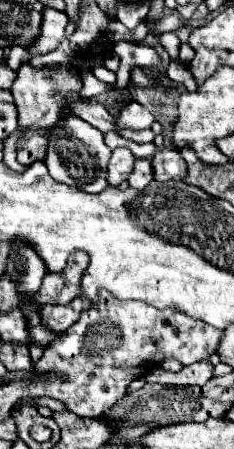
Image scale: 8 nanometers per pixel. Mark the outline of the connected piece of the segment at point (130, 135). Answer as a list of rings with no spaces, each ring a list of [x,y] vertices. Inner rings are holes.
[[[124,131],[120,133],[122,137],[130,139],[130,141],[136,141],[136,143],[148,143],[148,141],[154,141],[154,133],[152,131]]]

